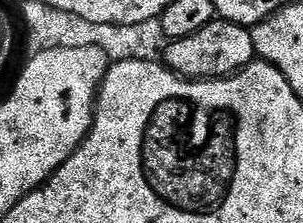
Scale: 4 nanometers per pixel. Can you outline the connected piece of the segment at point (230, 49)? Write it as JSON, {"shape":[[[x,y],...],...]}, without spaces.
{"shape":[[[215,20],[208,23],[200,32],[167,41],[164,55],[165,65],[187,80],[205,80],[207,78],[228,78],[231,74],[245,68],[255,61],[256,55],[250,30],[238,26],[235,22]]]}

